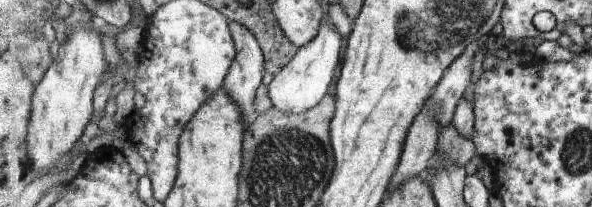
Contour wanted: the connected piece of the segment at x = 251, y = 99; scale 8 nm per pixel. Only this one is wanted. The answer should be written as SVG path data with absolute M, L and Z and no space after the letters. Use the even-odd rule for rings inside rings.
M229 22L235 40L236 58L225 80L226 92L240 106L244 120L256 112L256 92L264 78L265 56L253 32L240 22Z

